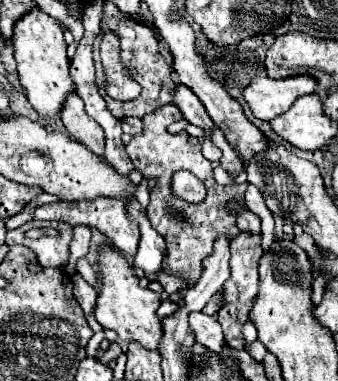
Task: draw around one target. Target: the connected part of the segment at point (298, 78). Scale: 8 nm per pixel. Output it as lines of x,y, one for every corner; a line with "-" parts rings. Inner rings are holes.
294,75
276,81
270,77
256,77
242,91
242,95
248,101
254,117
272,121
274,117
286,113
300,95
314,93
316,87
318,83
310,75

